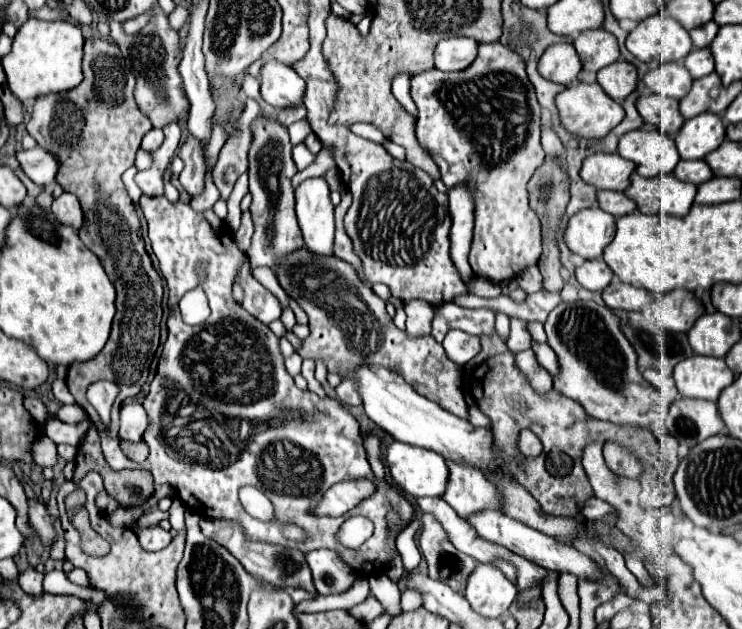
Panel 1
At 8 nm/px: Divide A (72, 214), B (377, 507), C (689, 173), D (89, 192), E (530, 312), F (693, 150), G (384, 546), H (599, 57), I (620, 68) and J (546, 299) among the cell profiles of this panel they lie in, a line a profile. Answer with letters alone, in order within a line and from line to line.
A
B G
C
D
E J
F
H
I

